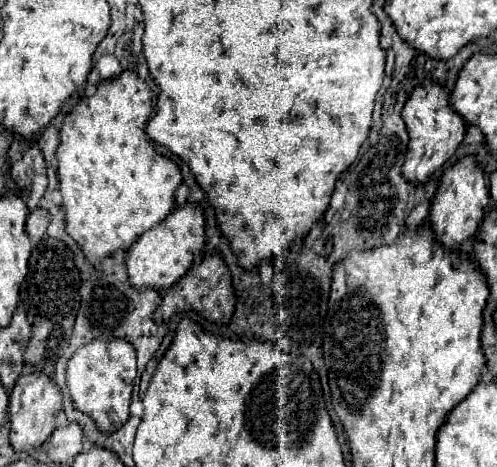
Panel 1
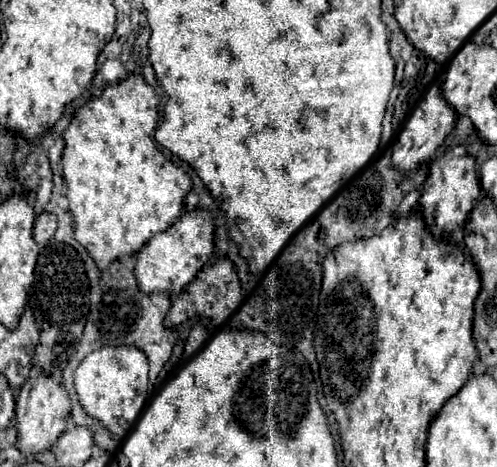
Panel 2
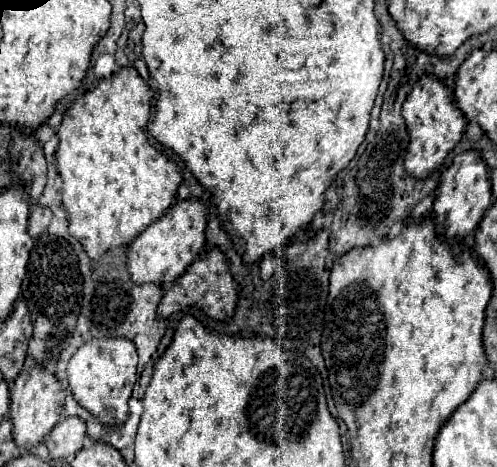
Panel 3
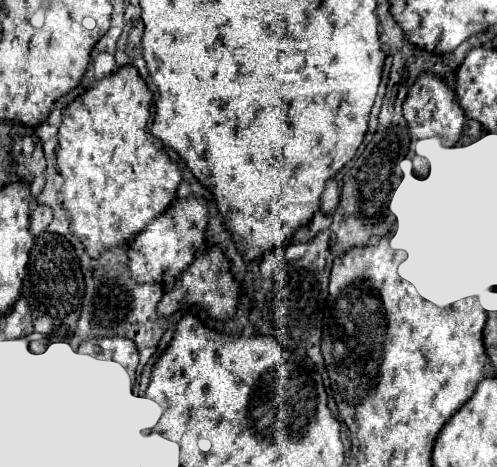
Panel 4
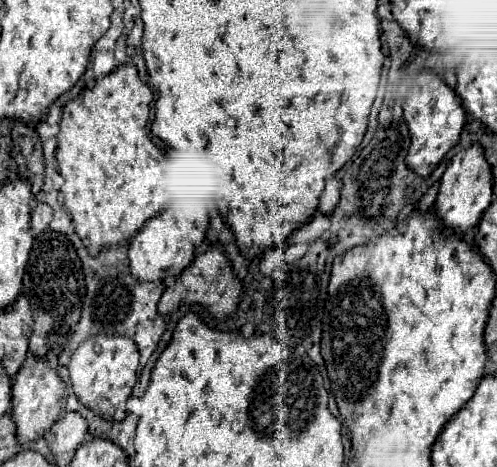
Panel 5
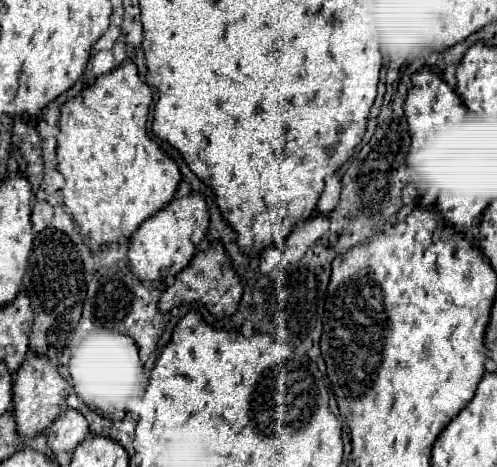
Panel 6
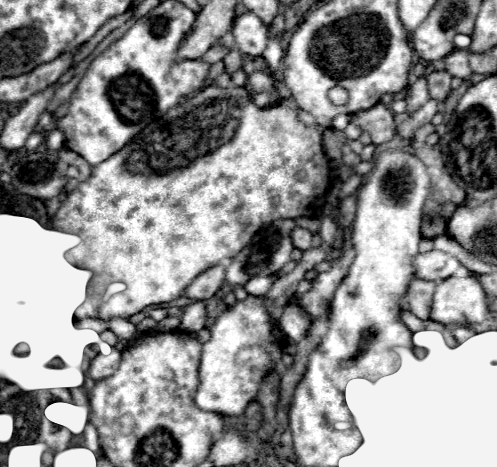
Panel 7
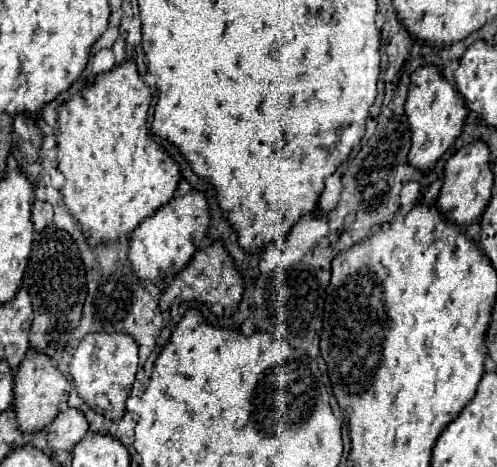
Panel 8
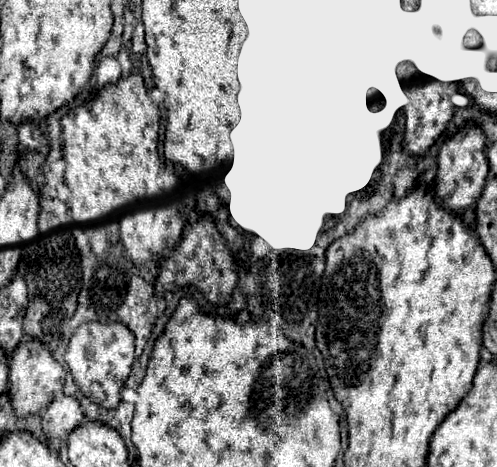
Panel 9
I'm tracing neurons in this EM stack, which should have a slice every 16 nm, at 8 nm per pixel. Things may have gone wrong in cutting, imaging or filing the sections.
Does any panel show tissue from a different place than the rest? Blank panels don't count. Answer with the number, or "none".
7

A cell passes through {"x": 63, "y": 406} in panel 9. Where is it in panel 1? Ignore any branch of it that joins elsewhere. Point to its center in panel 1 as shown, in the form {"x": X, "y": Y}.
{"x": 64, "y": 444}

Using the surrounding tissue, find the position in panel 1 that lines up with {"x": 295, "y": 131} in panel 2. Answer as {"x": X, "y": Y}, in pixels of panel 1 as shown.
{"x": 285, "y": 123}

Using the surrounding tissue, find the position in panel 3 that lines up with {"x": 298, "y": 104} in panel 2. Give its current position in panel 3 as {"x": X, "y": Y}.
{"x": 288, "y": 96}

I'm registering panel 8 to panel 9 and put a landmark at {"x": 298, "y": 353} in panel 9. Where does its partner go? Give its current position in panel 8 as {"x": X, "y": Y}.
{"x": 302, "y": 360}

